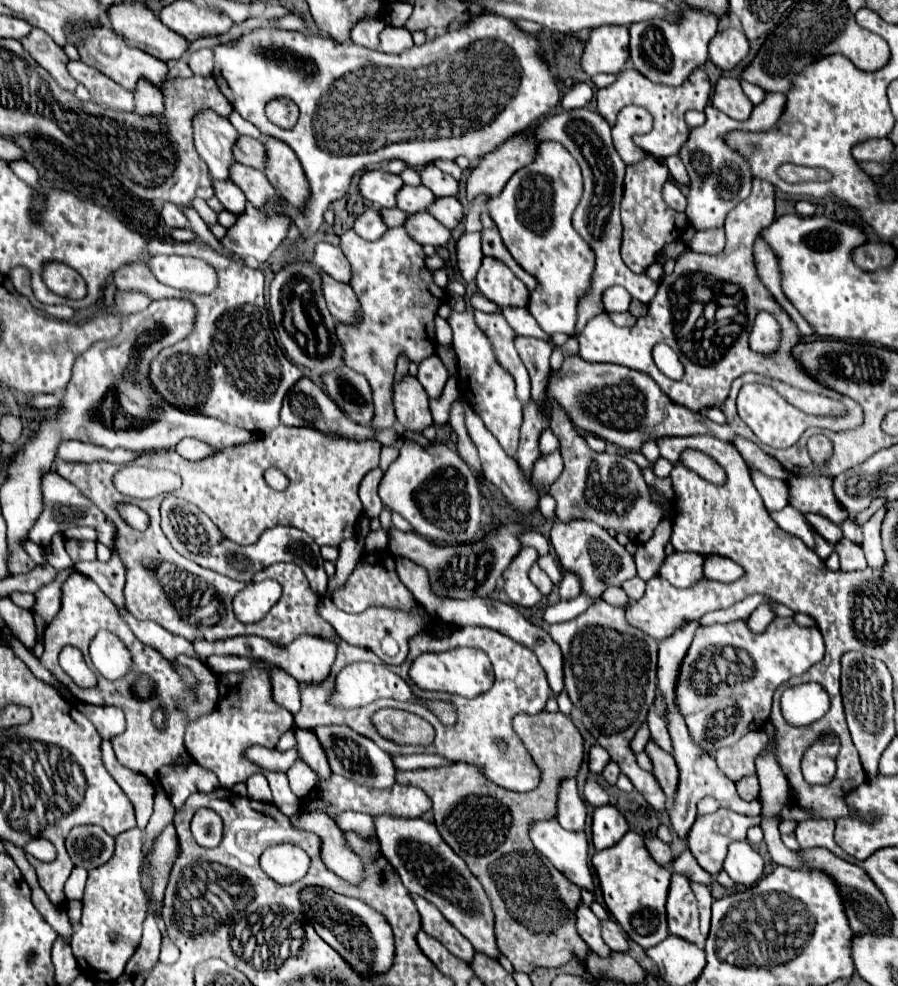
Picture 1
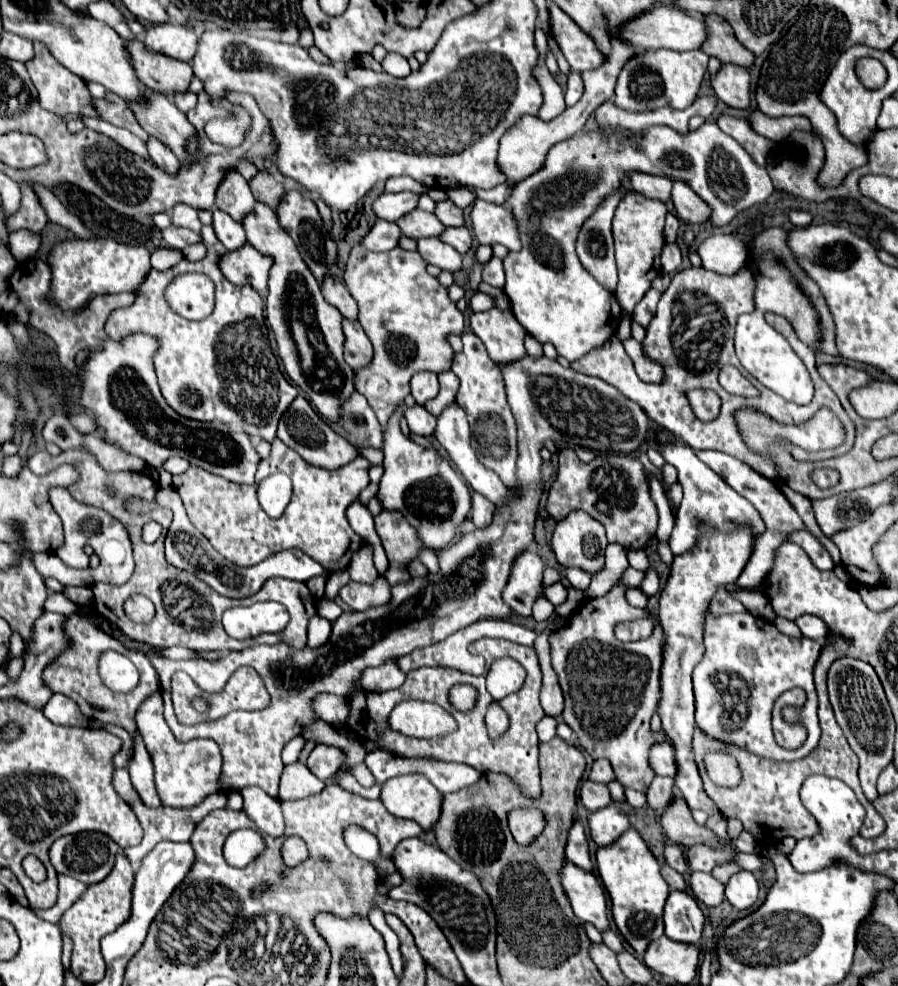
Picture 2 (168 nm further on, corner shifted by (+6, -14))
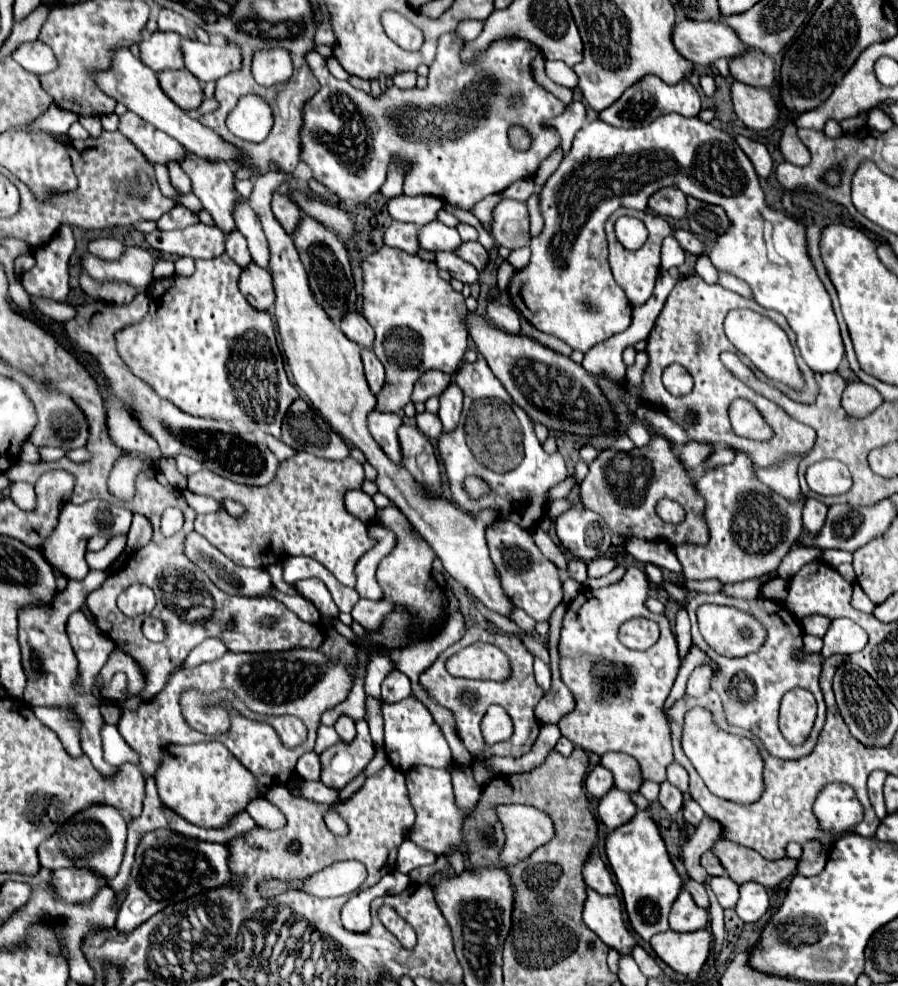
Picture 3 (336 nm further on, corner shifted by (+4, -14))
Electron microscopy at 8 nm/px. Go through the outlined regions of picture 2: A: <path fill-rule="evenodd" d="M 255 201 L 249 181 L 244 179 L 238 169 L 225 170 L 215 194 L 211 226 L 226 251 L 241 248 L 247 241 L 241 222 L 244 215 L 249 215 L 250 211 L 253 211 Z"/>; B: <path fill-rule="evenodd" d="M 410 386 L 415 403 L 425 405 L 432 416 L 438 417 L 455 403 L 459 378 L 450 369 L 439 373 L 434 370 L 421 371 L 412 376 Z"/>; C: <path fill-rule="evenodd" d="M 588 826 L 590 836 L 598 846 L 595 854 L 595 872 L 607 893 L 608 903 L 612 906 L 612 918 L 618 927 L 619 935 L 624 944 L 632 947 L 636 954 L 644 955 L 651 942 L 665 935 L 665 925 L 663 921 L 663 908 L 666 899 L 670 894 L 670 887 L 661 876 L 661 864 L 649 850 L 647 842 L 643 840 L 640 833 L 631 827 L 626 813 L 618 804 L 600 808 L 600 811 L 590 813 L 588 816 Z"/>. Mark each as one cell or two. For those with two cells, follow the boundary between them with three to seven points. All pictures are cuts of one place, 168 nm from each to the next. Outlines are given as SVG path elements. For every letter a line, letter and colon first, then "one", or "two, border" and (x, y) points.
A: two, border (215, 207), (222, 209), (240, 223)
B: two, border (437, 373), (437, 393), (425, 405)
C: two, border (631, 827), (612, 843), (598, 848)

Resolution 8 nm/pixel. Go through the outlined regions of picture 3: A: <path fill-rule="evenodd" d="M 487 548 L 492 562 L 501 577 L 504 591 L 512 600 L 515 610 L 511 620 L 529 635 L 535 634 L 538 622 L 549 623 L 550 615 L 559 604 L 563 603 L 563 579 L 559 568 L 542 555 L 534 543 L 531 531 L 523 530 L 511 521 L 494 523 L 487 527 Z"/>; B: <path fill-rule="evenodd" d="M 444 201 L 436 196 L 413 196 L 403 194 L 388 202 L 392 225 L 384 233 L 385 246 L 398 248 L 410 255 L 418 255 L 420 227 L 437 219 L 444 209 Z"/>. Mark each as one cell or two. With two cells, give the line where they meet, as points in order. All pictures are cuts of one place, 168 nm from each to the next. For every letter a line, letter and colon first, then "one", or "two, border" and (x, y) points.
A: two, border (515, 607), (523, 609), (536, 623)
B: two, border (393, 221), (415, 223), (419, 227)

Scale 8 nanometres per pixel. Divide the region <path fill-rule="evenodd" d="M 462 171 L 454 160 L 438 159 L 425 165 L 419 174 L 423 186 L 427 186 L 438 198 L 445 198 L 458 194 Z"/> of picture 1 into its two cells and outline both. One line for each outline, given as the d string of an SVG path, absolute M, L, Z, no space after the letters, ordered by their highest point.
M438 159L433 162L433 165L439 167L439 169L443 170L443 172L450 174L450 176L453 176L456 181L460 180L463 176L462 168L460 168L454 160Z
M427 164L419 174L423 186L427 186L438 198L456 197L458 194L458 181L439 167Z

